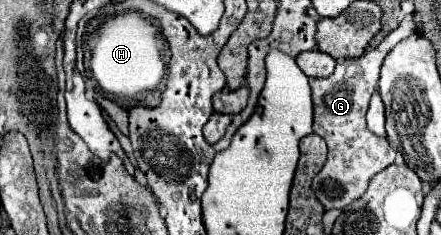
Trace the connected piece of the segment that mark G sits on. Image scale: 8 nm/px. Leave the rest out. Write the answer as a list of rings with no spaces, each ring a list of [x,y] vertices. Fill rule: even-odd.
[[[405,16],[399,22],[399,26],[381,40],[377,48],[369,48],[359,58],[341,60],[335,66],[333,74],[327,78],[311,78],[313,108],[315,108],[313,132],[325,138],[329,146],[327,162],[323,170],[313,178],[313,192],[325,210],[349,206],[353,200],[357,200],[363,194],[373,174],[385,170],[395,162],[397,152],[391,148],[391,144],[367,130],[365,112],[369,108],[371,94],[377,90],[383,58],[393,46],[397,46],[401,40],[409,38],[411,34],[415,34],[415,24],[411,16]]]

